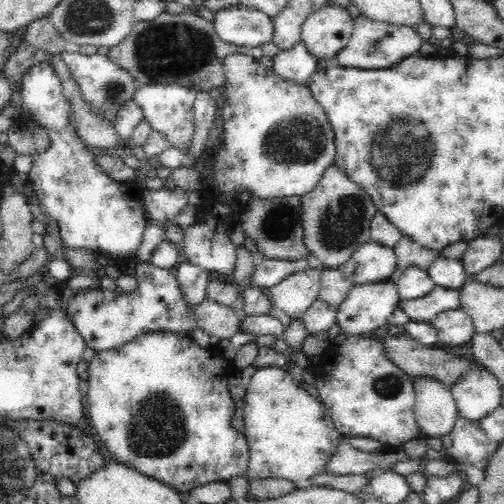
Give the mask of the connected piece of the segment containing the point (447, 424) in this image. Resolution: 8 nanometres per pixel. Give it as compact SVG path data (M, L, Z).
M428 376L412 378L415 391L414 418L427 438L448 434L459 415L451 387Z

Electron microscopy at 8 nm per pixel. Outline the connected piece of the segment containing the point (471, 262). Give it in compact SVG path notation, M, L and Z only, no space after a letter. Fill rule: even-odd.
M480 235L467 242L468 248L462 256L462 264L468 273L468 277L478 274L491 264L501 260L502 241L498 235Z

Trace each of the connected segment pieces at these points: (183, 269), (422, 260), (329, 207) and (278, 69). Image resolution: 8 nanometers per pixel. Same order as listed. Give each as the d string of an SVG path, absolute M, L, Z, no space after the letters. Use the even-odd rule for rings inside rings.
M181 259L173 271L180 284L186 303L192 306L192 311L194 311L196 306L207 297L207 285L211 277L213 277L212 272L185 259Z
M403 236L396 243L393 251L396 255L397 265L389 280L396 284L404 268L416 267L426 271L430 264L432 264L432 261L440 257L440 252L424 248L413 242L408 236Z
M335 165L330 166L321 176L320 182L312 192L308 192L301 197L302 212L301 224L303 232L303 243L312 257L312 262L322 269L338 269L360 248L361 244L366 244L371 239L371 224L378 209L374 207L372 199L364 195L364 191L355 183L349 180Z
M300 40L292 48L273 56L272 72L292 83L306 83L317 70L317 60Z

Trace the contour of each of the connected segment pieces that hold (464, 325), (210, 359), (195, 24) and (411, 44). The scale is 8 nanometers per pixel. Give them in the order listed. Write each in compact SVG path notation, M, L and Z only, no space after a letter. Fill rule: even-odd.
M460 308L442 312L430 323L437 330L437 338L446 346L462 346L474 333L472 319Z
M152 330L152 332L144 332L144 334L136 336L134 340L126 342L122 346L116 345L116 348L112 348L112 350L96 353L92 360L87 362L87 370L89 371L87 407L90 420L92 420L92 426L100 438L99 440L104 442L103 446L106 446L106 450L110 450L110 454L114 454L112 459L120 463L126 462L126 465L136 466L135 469L139 473L162 481L177 492L188 492L196 486L204 486L211 482L228 483L232 476L244 476L248 466L249 446L246 437L232 428L235 405L228 389L228 380L234 376L237 369L234 361L228 361L218 354L218 346L216 347L216 356L212 356L212 352L202 350L196 342L180 340L177 333Z
M186 12L178 15L162 13L154 20L136 22L130 34L122 42L109 48L107 57L120 66L122 70L131 74L136 82L172 82L194 87L196 92L209 92L212 88L225 86L227 80L226 75L224 75L224 58L236 53L247 54L256 60L263 56L261 47L239 48L236 45L225 43L216 35L212 22L192 12Z
M360 14L354 19L348 44L345 44L345 47L336 53L334 59L337 64L344 68L383 69L420 52L422 44L422 37L410 25L395 25L384 21L375 21Z

